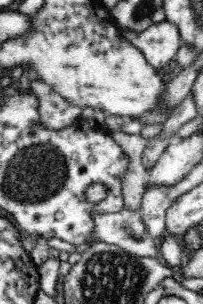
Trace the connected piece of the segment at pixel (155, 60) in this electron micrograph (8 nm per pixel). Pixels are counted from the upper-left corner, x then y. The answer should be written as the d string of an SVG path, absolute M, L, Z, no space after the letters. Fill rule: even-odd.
M167 20L151 24L151 27L141 33L120 27L120 25L117 28L121 32L121 38L129 40L135 48L139 48L141 54L145 56L147 64L155 70L169 65L181 47L179 28Z

